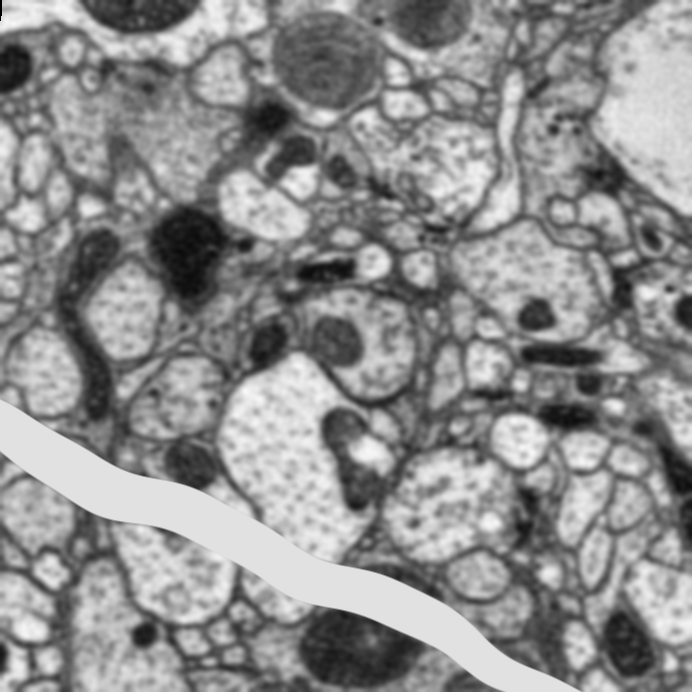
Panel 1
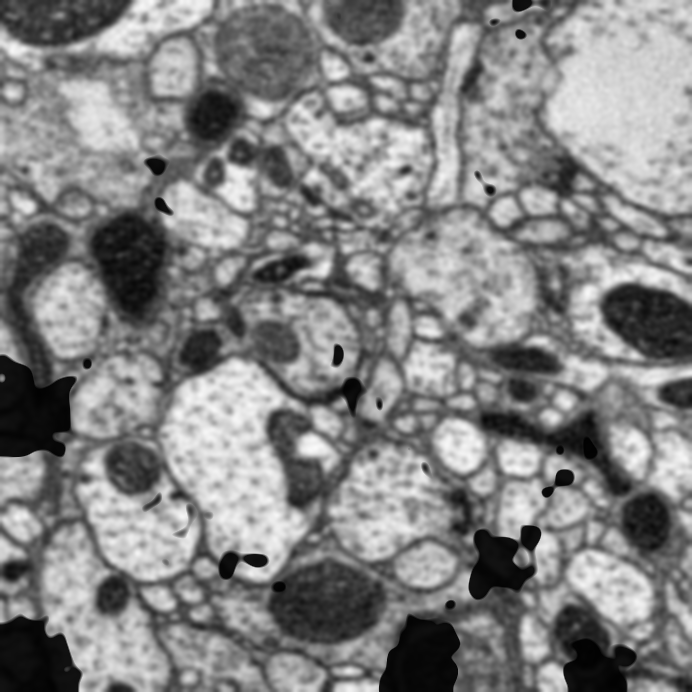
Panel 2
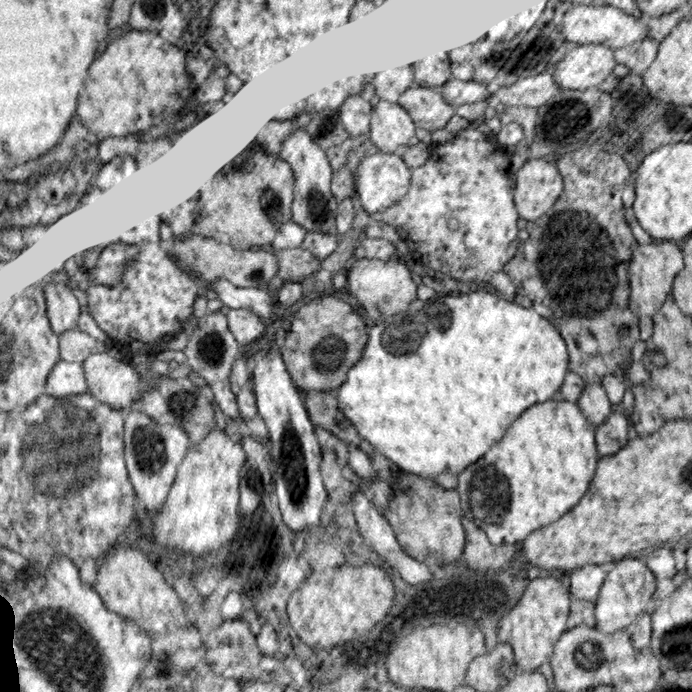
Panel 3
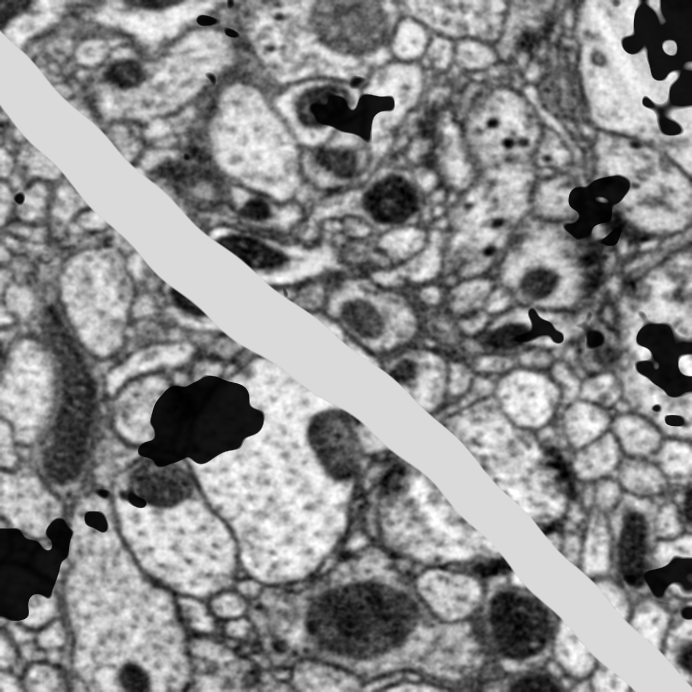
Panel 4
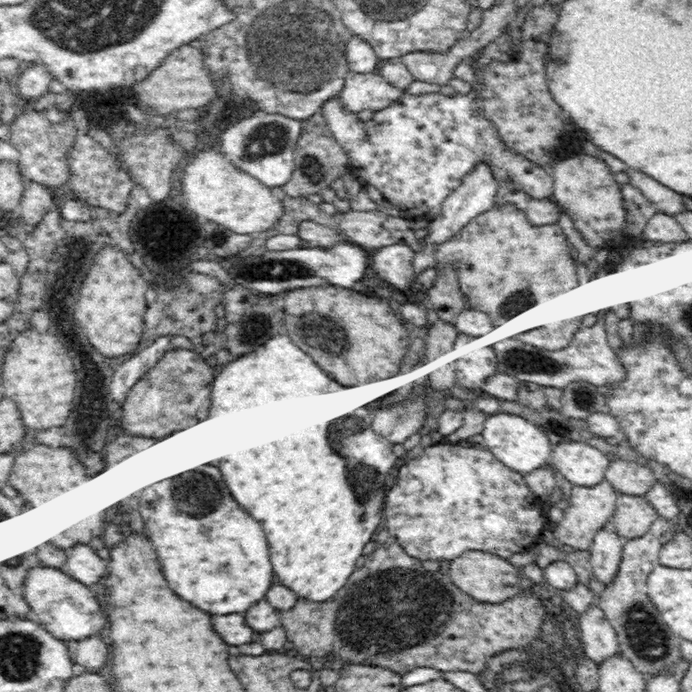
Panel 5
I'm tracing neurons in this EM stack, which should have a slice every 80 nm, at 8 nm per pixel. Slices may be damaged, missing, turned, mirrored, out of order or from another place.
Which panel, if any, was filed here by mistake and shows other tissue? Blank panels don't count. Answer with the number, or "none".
none

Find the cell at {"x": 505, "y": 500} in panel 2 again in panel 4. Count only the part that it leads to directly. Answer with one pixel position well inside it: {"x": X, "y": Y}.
{"x": 601, "y": 458}

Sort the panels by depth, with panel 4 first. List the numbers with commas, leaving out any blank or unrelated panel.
4, 3, 5, 1, 2

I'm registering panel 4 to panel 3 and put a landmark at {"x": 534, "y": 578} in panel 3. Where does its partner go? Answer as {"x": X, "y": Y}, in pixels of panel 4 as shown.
{"x": 68, "y": 504}

